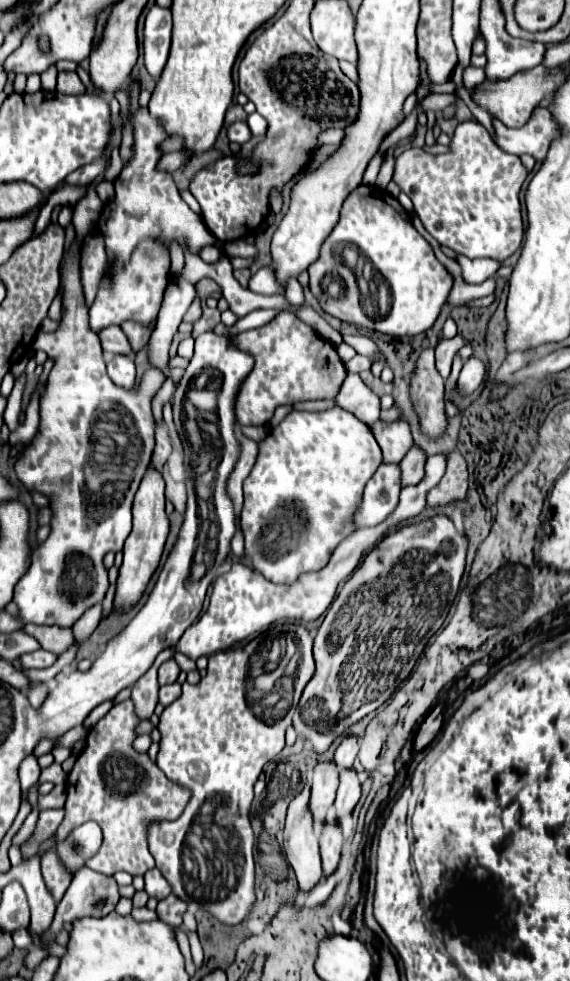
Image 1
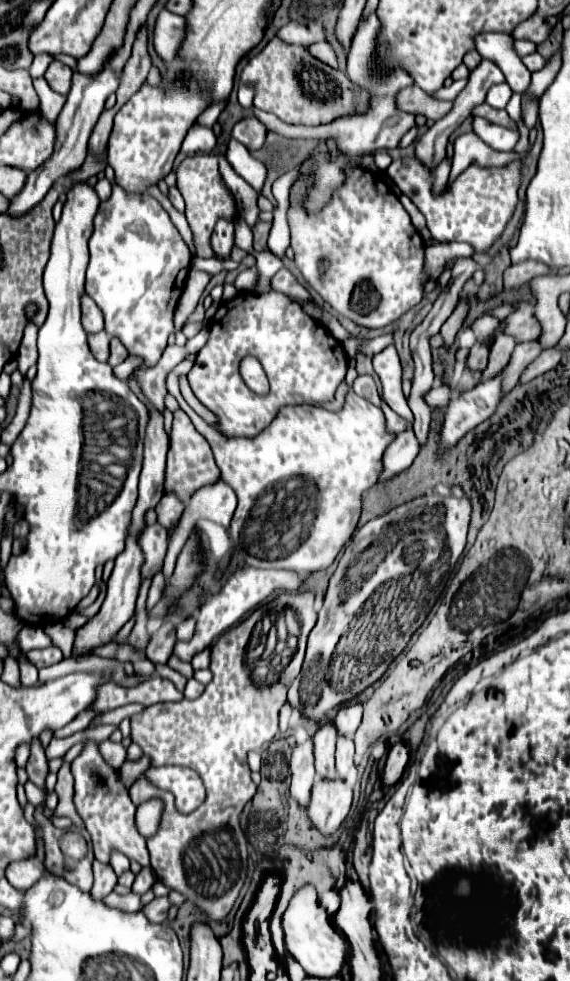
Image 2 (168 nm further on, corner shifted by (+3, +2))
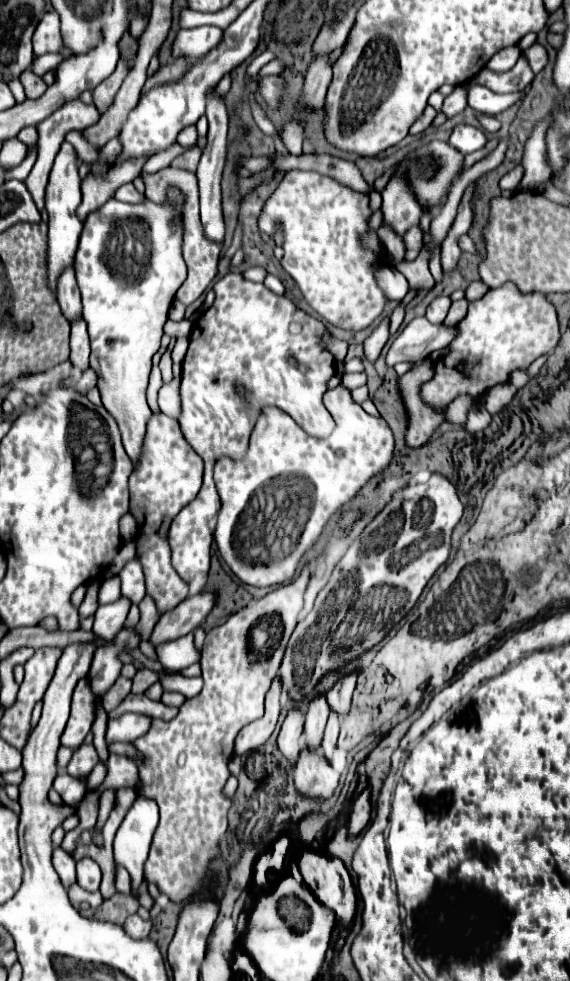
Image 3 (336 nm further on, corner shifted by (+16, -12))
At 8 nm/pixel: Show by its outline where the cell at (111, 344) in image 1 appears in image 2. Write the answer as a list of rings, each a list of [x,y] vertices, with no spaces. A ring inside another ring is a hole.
[[[87,294],[81,298],[81,310],[83,310],[83,326],[85,326],[87,334],[97,334],[97,332],[105,330],[101,310]]]

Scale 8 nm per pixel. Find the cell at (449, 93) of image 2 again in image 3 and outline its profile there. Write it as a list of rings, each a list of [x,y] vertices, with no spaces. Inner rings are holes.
[[[522,54],[520,62],[512,70],[492,72],[492,70],[484,68],[472,82],[488,86],[492,92],[506,94],[506,92],[520,92],[520,90],[528,88],[532,78],[534,78],[534,72],[528,68],[528,60],[524,60],[524,54]]]

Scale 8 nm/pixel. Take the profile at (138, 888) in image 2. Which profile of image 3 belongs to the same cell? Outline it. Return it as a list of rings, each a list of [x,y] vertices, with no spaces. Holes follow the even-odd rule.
[[[138,796],[128,810],[114,838],[114,860],[132,876],[132,892],[136,894],[144,878],[144,860],[158,826],[158,804],[148,796]]]

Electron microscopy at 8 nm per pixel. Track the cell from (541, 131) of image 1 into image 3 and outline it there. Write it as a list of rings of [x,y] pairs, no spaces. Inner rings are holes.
[[[458,124],[454,126],[452,130],[452,136],[450,136],[450,144],[460,150],[462,154],[470,154],[474,150],[480,150],[484,148],[486,144],[486,136],[480,128],[474,128],[470,124]]]

